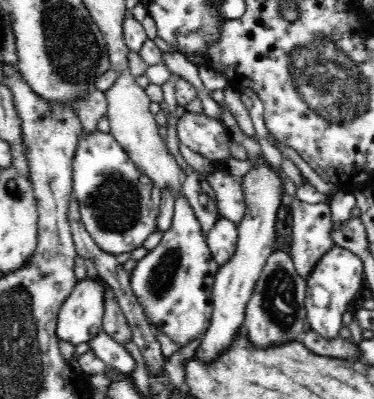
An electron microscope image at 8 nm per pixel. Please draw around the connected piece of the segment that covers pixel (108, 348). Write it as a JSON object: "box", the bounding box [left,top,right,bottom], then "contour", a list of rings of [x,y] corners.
{"box":[88,331,137,376],"contour":[[[100,331],[95,338],[88,342],[90,350],[98,356],[106,366],[112,366],[117,371],[129,376],[137,368],[137,362],[122,344]]]}

